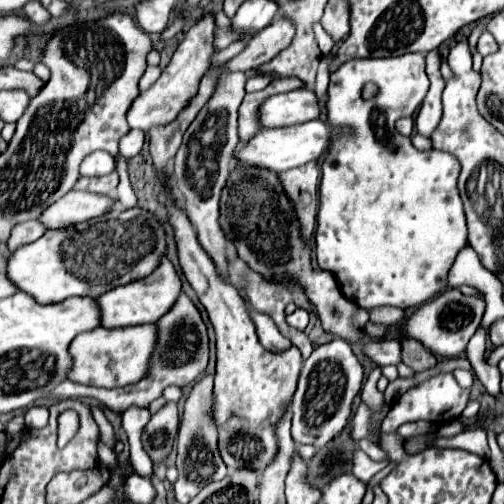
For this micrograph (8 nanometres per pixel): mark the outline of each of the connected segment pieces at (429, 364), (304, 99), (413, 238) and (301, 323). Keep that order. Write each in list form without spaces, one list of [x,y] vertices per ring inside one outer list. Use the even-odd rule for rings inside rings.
[[[417,340],[403,342],[403,362],[411,366],[415,372],[423,372],[429,368],[435,368],[437,358]]]
[[[303,86],[285,94],[275,94],[259,108],[259,120],[263,128],[293,126],[309,122],[321,116],[321,106],[313,88]]]
[[[403,54],[397,58],[365,58],[341,64],[329,82],[327,122],[343,132],[333,140],[329,154],[321,166],[321,202],[317,212],[317,262],[321,270],[335,274],[341,292],[371,312],[381,306],[417,308],[433,300],[447,288],[447,276],[457,254],[467,246],[467,226],[463,204],[457,190],[459,162],[439,150],[421,152],[411,144],[411,138],[395,130],[395,122],[421,106],[429,90],[425,74],[425,54]],[[367,82],[377,84],[379,94],[373,100],[363,100],[361,90]]]
[[[297,308],[293,314],[289,314],[289,316],[287,316],[287,322],[289,322],[293,328],[297,328],[297,330],[305,330],[305,326],[307,326],[307,322],[309,322],[307,310]]]

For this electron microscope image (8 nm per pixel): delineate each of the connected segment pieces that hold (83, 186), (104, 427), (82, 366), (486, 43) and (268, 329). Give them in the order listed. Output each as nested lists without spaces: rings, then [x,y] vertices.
[[[111,172],[109,176],[103,178],[81,178],[75,188],[77,190],[89,190],[89,192],[97,192],[97,194],[107,194],[107,196],[115,196],[117,190],[117,172]]]
[[[92,407],[91,412],[99,427],[102,441],[108,447],[114,448],[118,440],[115,438],[114,430],[111,423],[107,420],[101,408]]]
[[[155,324],[123,326],[123,328],[95,328],[91,332],[79,334],[71,342],[71,356],[75,360],[69,380],[91,384],[99,388],[117,388],[141,380],[141,376],[151,366],[151,352],[155,350],[157,328]]]
[[[483,32],[483,34],[479,36],[477,50],[479,50],[481,56],[487,56],[487,54],[495,52],[495,50],[497,50],[497,42],[495,42],[495,38],[493,38],[489,32]]]
[[[255,314],[253,322],[257,326],[257,336],[259,336],[259,342],[263,344],[263,348],[267,348],[269,352],[285,352],[287,348],[291,348],[291,340],[281,336],[281,332],[277,330],[275,322],[269,316]]]

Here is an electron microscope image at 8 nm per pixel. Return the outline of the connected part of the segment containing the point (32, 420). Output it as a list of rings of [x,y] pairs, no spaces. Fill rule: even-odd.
[[[35,406],[25,414],[25,425],[29,429],[45,427],[49,420],[49,410],[47,406]],[[26,416],[29,416],[26,418]],[[43,423],[43,426],[41,425]]]

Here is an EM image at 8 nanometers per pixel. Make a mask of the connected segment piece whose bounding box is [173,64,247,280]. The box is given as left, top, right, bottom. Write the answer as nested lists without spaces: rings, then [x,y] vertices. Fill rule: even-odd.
[[[225,64],[211,66],[213,70],[219,70],[215,92],[211,100],[207,100],[205,108],[199,110],[197,118],[191,122],[183,136],[183,144],[175,156],[175,190],[185,202],[187,216],[191,224],[197,230],[197,238],[201,248],[211,256],[213,264],[217,266],[219,276],[229,276],[227,272],[227,250],[225,250],[225,234],[219,226],[219,196],[221,188],[225,186],[225,180],[229,176],[229,164],[231,164],[231,152],[235,152],[239,144],[237,136],[237,108],[245,96],[245,72],[231,72]]]

